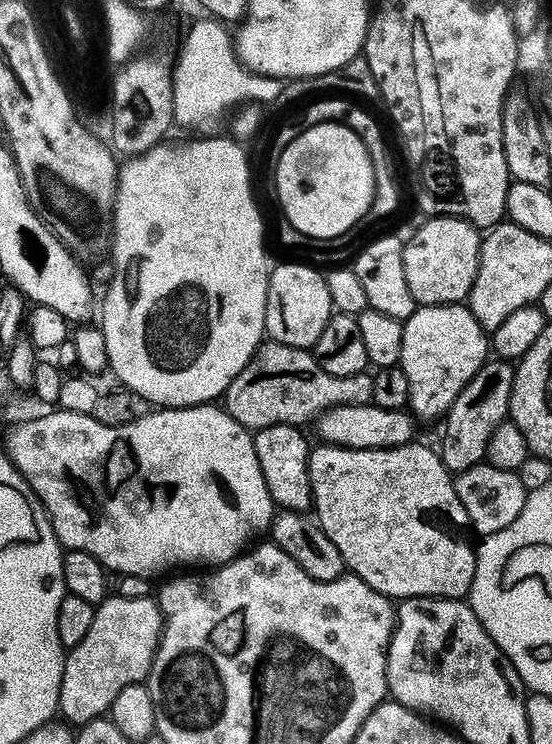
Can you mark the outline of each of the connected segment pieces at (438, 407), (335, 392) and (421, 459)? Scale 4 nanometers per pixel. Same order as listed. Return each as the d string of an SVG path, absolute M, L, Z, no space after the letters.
M463 303L429 304L417 307L409 320L403 321L402 354L398 367L410 382L408 408L417 421L436 420L448 415L450 406L462 394L466 382L490 356L486 329Z
M269 339L261 343L256 353L242 366L242 370L230 382L222 397L223 407L244 428L255 430L275 424L295 424L315 421L334 406L362 406L372 403L374 379L368 372L350 374L346 378L334 378L326 374L322 366L306 348L286 346Z
M413 442L397 448L343 448L337 444L317 443L308 453L308 477L312 487L314 519L338 546L349 573L393 601L413 596L437 596L447 600L467 597L474 582L477 545L468 541L466 510L458 502L452 485L454 476L440 460L435 447Z

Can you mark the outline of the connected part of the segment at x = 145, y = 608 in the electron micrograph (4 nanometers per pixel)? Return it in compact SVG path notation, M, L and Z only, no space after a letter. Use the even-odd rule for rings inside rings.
M112 594L95 605L95 610L94 623L86 638L78 646L67 649L64 657L58 712L72 726L83 726L103 717L111 709L114 698L118 698L122 686L147 681L164 626L160 605L152 596L122 598Z

